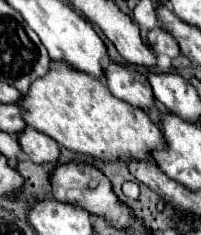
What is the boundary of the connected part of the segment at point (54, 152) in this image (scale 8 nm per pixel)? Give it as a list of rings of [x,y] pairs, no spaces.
[[[25,127],[25,131],[17,135],[17,141],[21,143],[21,149],[27,153],[27,157],[35,163],[53,163],[59,159],[59,145],[49,139],[49,135],[33,131],[33,127]]]

